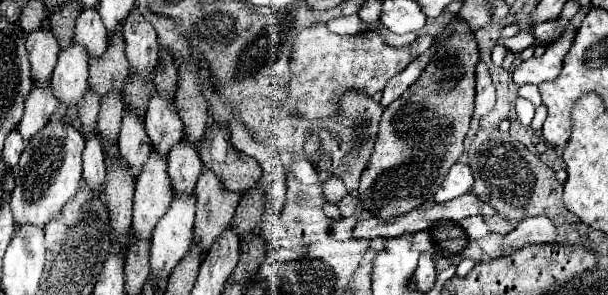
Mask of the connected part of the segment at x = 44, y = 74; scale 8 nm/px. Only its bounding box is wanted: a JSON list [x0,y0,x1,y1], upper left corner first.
[27,27,59,83]

